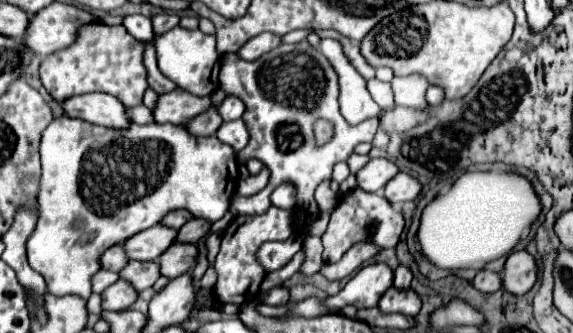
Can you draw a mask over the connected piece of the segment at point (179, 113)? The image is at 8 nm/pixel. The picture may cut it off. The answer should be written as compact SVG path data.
M176 88L174 92L160 94L158 104L154 108L154 120L160 124L176 124L176 126L186 126L192 118L208 112L212 106L210 98L204 96L192 96L190 92Z

